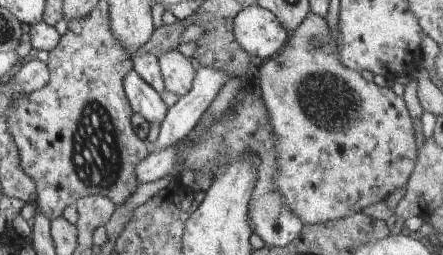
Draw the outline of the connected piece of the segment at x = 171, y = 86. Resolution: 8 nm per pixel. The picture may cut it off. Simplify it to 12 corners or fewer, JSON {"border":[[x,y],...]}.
{"border":[[173,45],[158,60],[165,90],[185,96],[196,74]]}

